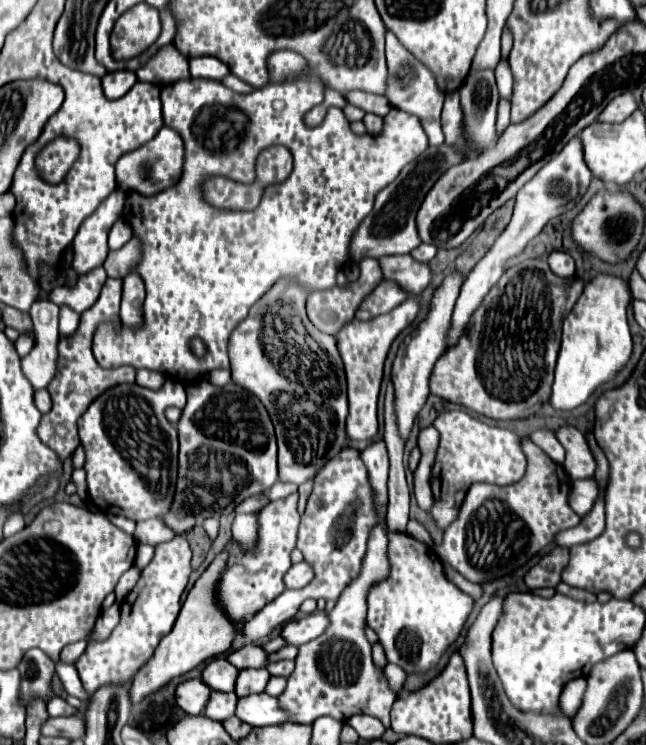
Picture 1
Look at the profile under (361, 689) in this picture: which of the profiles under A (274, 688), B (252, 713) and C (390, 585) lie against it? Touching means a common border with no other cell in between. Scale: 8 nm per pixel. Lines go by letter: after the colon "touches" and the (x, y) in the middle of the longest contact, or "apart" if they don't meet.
A: touches (284, 689)
B: touches (284, 708)
C: touches (379, 582)

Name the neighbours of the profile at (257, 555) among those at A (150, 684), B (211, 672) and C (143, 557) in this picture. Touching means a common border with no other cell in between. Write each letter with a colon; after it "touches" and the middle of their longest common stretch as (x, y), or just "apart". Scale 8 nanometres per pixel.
A: touches (216, 590)
B: apart
C: apart

